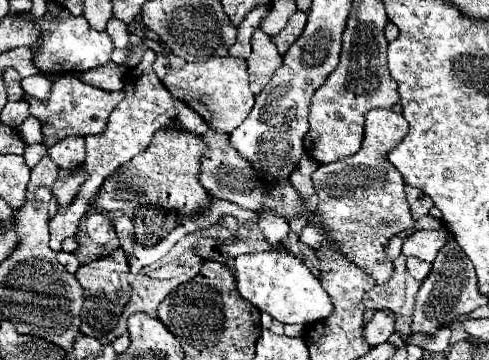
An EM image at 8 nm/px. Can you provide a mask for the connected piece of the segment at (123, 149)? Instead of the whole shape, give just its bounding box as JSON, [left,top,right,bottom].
[49,48,207,252]

